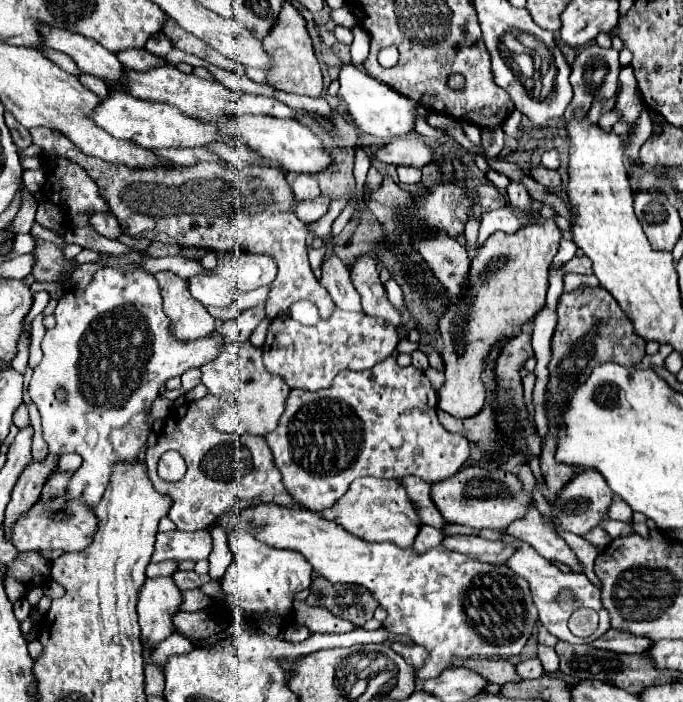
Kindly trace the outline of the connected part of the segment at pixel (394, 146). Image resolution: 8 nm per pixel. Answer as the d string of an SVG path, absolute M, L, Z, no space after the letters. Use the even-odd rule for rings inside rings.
M424 136L414 138L394 138L386 146L378 148L372 154L376 160L384 164L408 164L408 166L426 166L432 162L432 150L426 144Z

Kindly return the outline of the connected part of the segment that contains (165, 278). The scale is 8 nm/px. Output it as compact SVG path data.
M162 270L156 272L154 278L160 284L163 310L172 320L172 330L178 340L196 340L208 336L214 330L216 320L208 314L208 310L202 304L198 304L198 300L190 296L190 290L186 288L180 276Z

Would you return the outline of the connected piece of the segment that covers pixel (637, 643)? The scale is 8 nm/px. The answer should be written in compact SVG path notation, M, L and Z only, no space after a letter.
M608 630L598 640L592 640L588 646L600 648L600 650L622 652L622 654L640 654L650 646L650 640L640 638L640 636L632 636L632 634L620 632L620 630Z

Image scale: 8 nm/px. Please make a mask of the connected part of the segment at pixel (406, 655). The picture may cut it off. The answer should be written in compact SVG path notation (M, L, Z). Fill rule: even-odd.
M390 642L392 650L398 652L408 664L414 668L422 668L422 660L426 660L426 650L418 644L402 644L402 642Z

